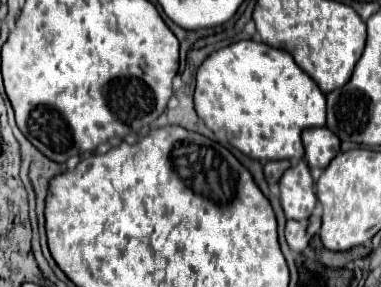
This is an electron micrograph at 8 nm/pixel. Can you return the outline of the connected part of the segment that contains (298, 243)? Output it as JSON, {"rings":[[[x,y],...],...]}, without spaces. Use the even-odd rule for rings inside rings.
{"rings":[[[288,221],[286,223],[286,241],[292,251],[300,253],[308,245],[308,235],[306,235],[306,221]]]}

